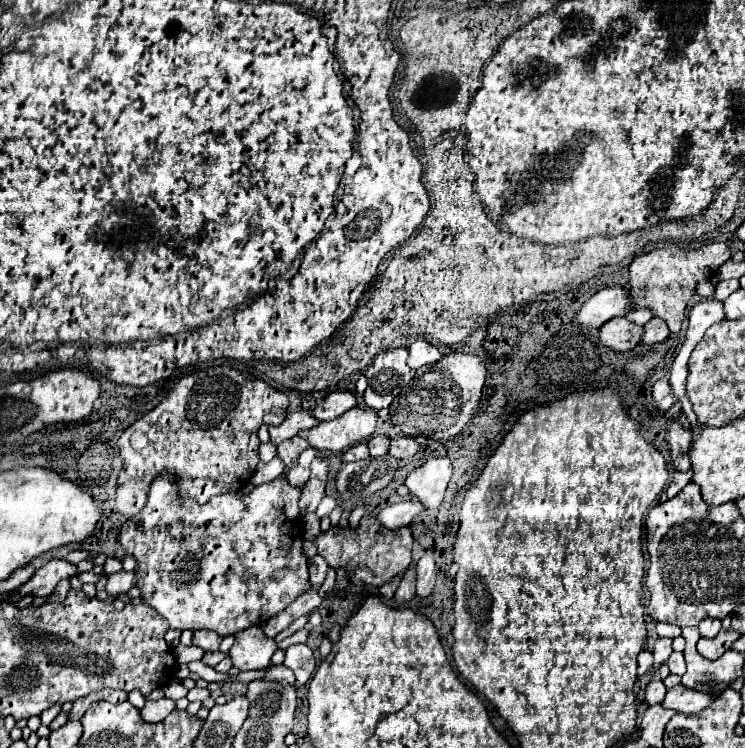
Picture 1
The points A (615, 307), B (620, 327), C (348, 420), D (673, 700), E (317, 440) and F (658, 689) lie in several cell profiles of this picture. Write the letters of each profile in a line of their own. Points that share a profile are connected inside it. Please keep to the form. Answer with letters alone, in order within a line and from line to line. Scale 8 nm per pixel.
A
B
C E
D
F

